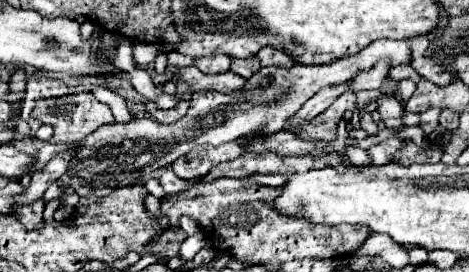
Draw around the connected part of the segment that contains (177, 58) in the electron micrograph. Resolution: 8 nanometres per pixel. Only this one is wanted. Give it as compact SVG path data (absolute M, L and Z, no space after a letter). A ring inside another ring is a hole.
M173 51L167 55L168 58L168 65L166 70L170 69L171 67L178 69L189 67L194 65L194 59L183 55L179 52Z

